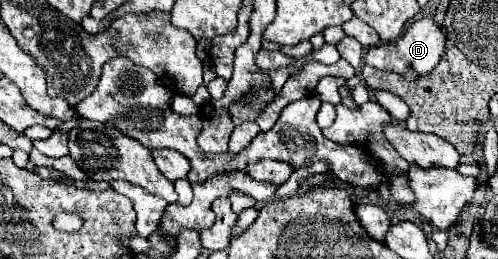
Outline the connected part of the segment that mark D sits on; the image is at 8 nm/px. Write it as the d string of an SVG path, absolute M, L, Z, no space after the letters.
M424 17L424 19L418 19L414 25L410 25L410 29L400 39L370 47L370 51L366 53L366 63L382 71L398 73L406 81L418 81L438 65L446 49L444 43L446 43L446 33L438 25L434 25L432 17Z

